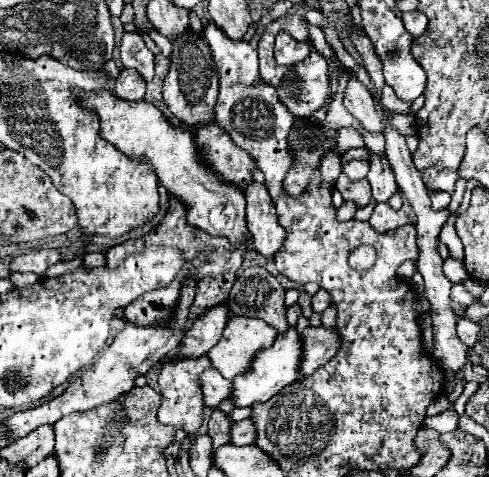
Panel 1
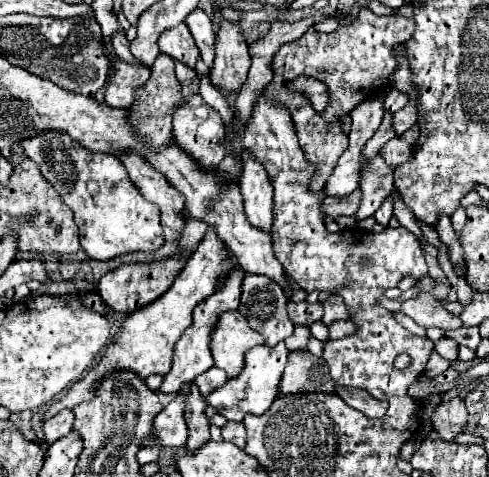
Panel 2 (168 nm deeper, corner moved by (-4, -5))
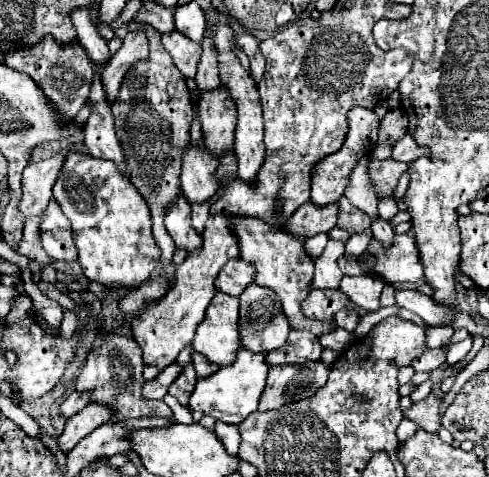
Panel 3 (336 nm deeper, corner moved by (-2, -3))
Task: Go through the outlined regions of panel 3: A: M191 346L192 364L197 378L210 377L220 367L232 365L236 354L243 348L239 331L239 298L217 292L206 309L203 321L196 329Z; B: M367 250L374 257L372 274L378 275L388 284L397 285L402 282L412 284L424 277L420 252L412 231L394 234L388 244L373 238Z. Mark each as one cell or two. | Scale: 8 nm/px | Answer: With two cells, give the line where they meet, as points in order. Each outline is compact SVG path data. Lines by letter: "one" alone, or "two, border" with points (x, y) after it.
A: two, border (193, 352), (196, 351), (203, 354), (220, 366)
B: one

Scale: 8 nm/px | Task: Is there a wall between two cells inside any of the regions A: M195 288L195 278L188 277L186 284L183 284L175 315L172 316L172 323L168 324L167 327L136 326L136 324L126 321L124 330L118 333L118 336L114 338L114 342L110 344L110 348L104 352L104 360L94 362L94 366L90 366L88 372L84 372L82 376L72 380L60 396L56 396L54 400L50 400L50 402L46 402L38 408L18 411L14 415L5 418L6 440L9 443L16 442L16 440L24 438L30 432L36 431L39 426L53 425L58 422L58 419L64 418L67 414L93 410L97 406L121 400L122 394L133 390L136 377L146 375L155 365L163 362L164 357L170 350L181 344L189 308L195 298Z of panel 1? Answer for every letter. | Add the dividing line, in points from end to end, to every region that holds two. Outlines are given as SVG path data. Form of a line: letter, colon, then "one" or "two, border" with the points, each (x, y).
A: one

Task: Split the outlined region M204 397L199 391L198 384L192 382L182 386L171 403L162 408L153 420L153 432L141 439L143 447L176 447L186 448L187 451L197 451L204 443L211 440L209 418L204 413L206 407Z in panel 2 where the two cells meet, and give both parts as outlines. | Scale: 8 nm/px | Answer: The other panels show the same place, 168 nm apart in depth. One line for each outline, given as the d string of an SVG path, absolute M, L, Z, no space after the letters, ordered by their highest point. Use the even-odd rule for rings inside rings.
M189 384L189 393L185 403L185 421L188 427L187 451L197 451L204 443L211 440L209 418L204 413L206 407L204 397L198 384Z
M189 384L182 386L171 403L162 408L153 420L153 432L141 439L143 447L184 448L188 439L185 421L185 403Z

